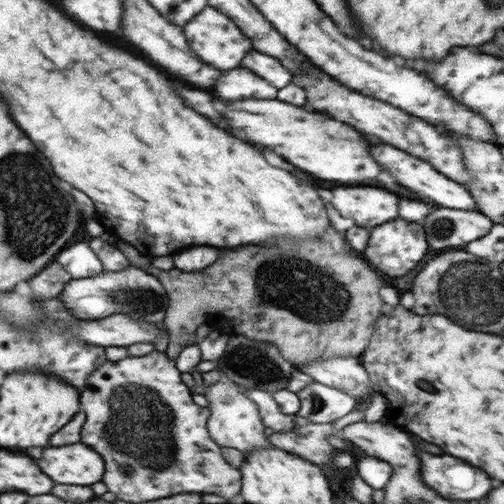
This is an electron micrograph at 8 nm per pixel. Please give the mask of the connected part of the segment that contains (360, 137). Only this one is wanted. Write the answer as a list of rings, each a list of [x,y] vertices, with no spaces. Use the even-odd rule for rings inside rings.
[[[243,100],[229,104],[225,122],[243,130],[249,140],[263,146],[271,146],[277,154],[293,162],[297,168],[311,172],[323,180],[335,180],[341,184],[367,184],[379,186],[381,182],[357,182],[379,180],[383,168],[369,154],[369,140],[365,134],[353,130],[349,124],[331,118],[323,112],[309,112],[295,104],[281,100]]]

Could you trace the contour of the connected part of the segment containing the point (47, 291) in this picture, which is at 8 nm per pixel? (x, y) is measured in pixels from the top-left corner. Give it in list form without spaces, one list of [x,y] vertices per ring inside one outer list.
[[[55,262],[55,264],[51,264],[51,268],[45,268],[41,274],[31,278],[28,284],[34,298],[50,299],[59,297],[65,286],[73,279],[73,275],[65,270],[63,265]]]

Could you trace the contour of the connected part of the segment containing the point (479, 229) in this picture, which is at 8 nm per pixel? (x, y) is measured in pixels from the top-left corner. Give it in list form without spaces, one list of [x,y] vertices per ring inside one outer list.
[[[437,208],[429,212],[421,224],[427,228],[427,244],[439,250],[449,246],[461,248],[467,242],[481,239],[487,235],[493,222],[479,210],[461,212],[451,208]]]

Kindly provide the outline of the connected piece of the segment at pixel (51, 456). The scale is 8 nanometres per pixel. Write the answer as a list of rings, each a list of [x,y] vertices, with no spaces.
[[[85,444],[47,448],[39,466],[59,484],[91,486],[103,480],[105,460]]]

